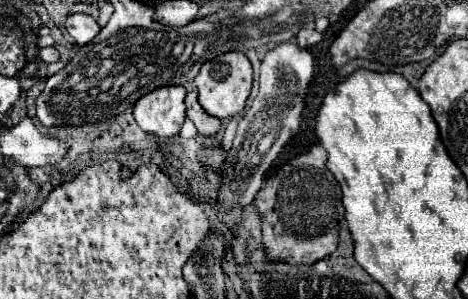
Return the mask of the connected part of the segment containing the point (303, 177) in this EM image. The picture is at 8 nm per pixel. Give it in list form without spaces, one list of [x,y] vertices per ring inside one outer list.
[[[317,144],[307,154],[287,162],[257,194],[255,204],[263,222],[263,248],[271,262],[279,260],[295,266],[311,266],[327,258],[337,248],[337,234],[345,216],[345,208],[341,204],[341,188],[333,174],[325,168],[325,162],[327,152]]]

